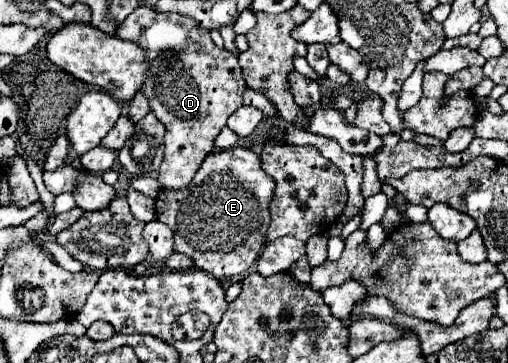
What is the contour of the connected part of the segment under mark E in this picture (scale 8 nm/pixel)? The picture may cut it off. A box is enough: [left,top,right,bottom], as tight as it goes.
[156,147,274,277]

